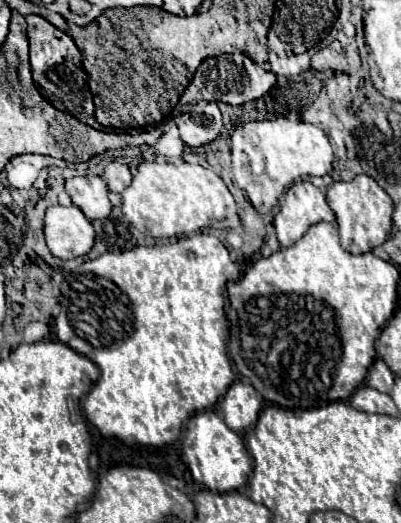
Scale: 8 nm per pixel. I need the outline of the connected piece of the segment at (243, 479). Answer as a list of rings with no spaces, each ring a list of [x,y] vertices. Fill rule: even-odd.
[[[214,410],[196,412],[188,420],[181,456],[192,477],[214,492],[228,492],[244,486],[252,472],[252,458],[242,438],[234,430],[230,430]]]

